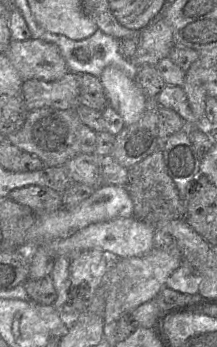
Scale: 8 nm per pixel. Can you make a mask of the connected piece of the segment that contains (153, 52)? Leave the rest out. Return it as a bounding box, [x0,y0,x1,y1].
[130,18,173,67]

